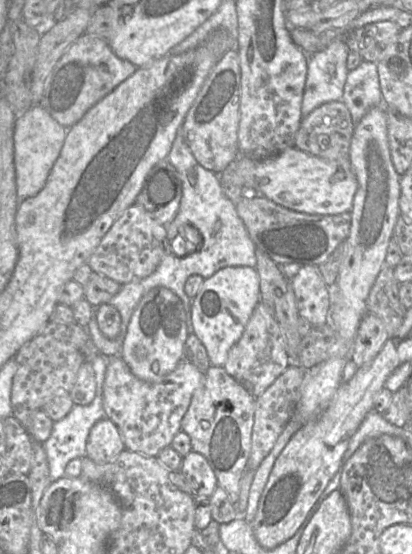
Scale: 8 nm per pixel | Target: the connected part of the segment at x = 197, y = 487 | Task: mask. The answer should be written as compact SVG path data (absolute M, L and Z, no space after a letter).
M195 451L183 457L180 472L189 485L189 494L210 497L218 486L217 478L206 458Z

